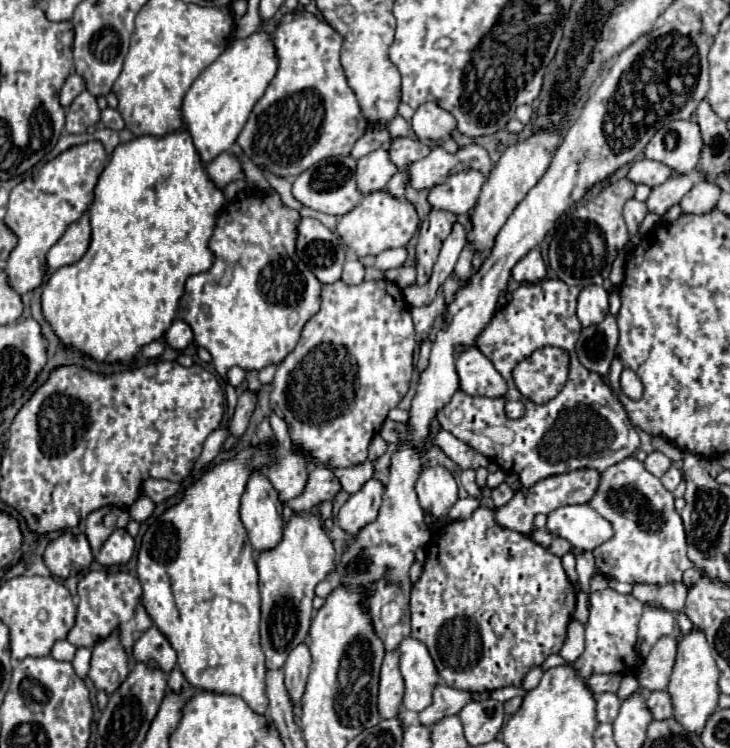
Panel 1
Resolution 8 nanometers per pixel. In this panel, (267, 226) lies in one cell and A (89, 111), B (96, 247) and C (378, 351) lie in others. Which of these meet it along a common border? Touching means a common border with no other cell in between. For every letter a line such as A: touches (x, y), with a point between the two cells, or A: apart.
A: apart
B: touches (202, 271)
C: touches (304, 325)

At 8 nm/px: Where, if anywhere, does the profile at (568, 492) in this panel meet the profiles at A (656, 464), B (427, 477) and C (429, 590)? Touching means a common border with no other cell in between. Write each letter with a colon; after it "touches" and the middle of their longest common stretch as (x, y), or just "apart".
A: apart
B: apart
C: touches (507, 527)

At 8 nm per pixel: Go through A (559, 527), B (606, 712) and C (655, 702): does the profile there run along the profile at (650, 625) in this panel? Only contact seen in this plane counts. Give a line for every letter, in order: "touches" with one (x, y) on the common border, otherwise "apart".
A: apart
B: apart
C: apart

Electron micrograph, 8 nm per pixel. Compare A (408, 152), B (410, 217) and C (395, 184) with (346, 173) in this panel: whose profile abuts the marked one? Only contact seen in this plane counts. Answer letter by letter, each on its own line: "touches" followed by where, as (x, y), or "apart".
A: apart
B: touches (352, 209)
C: apart

